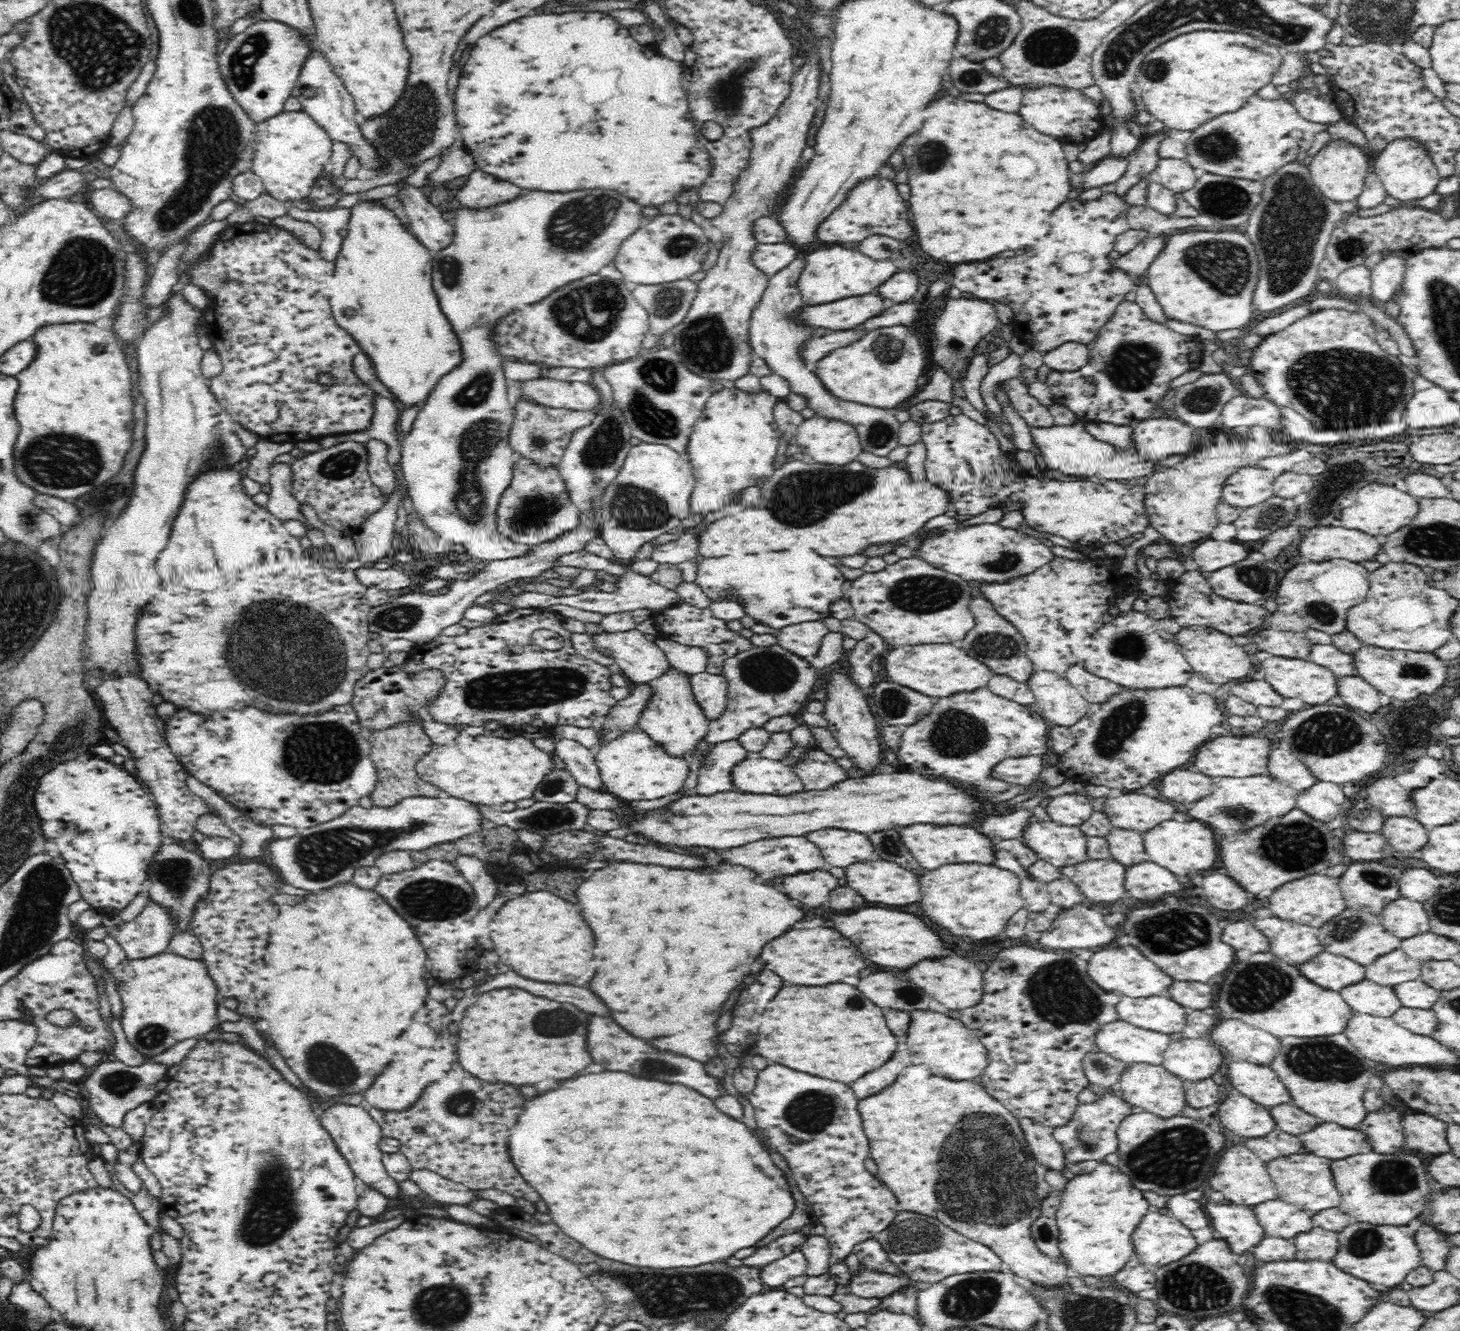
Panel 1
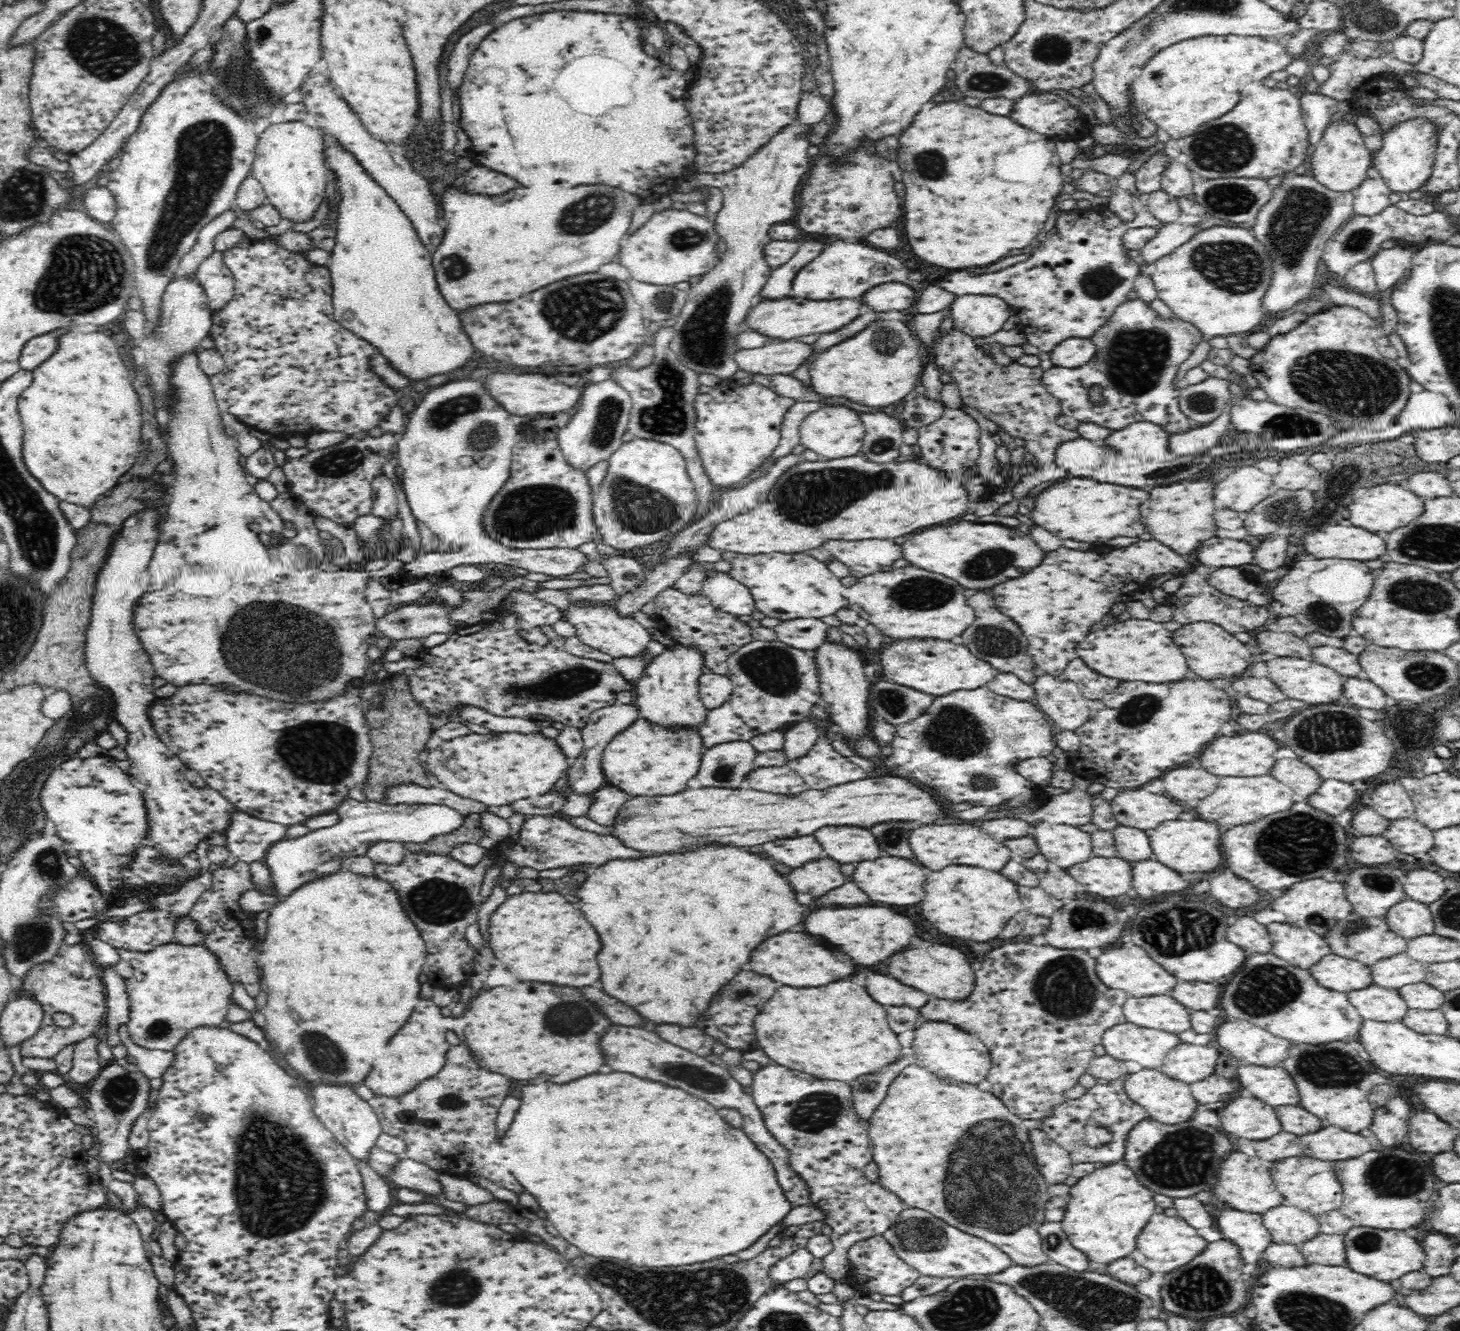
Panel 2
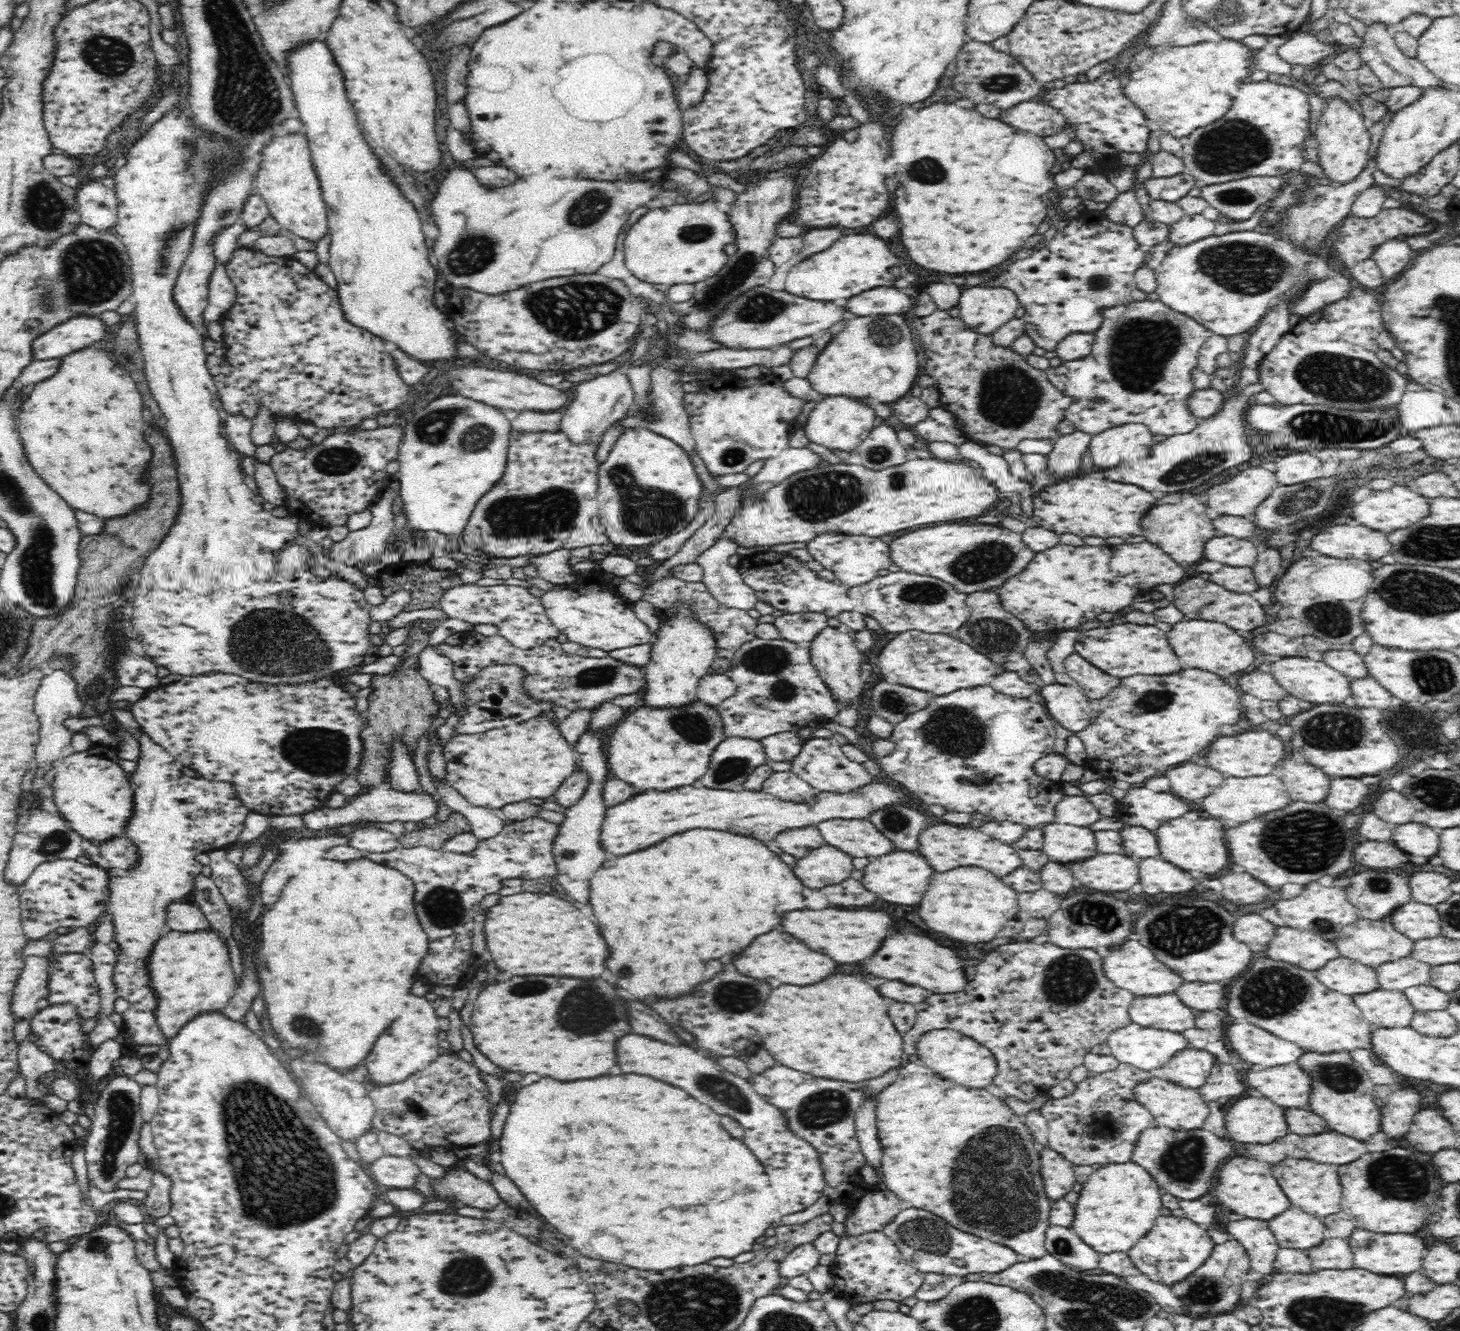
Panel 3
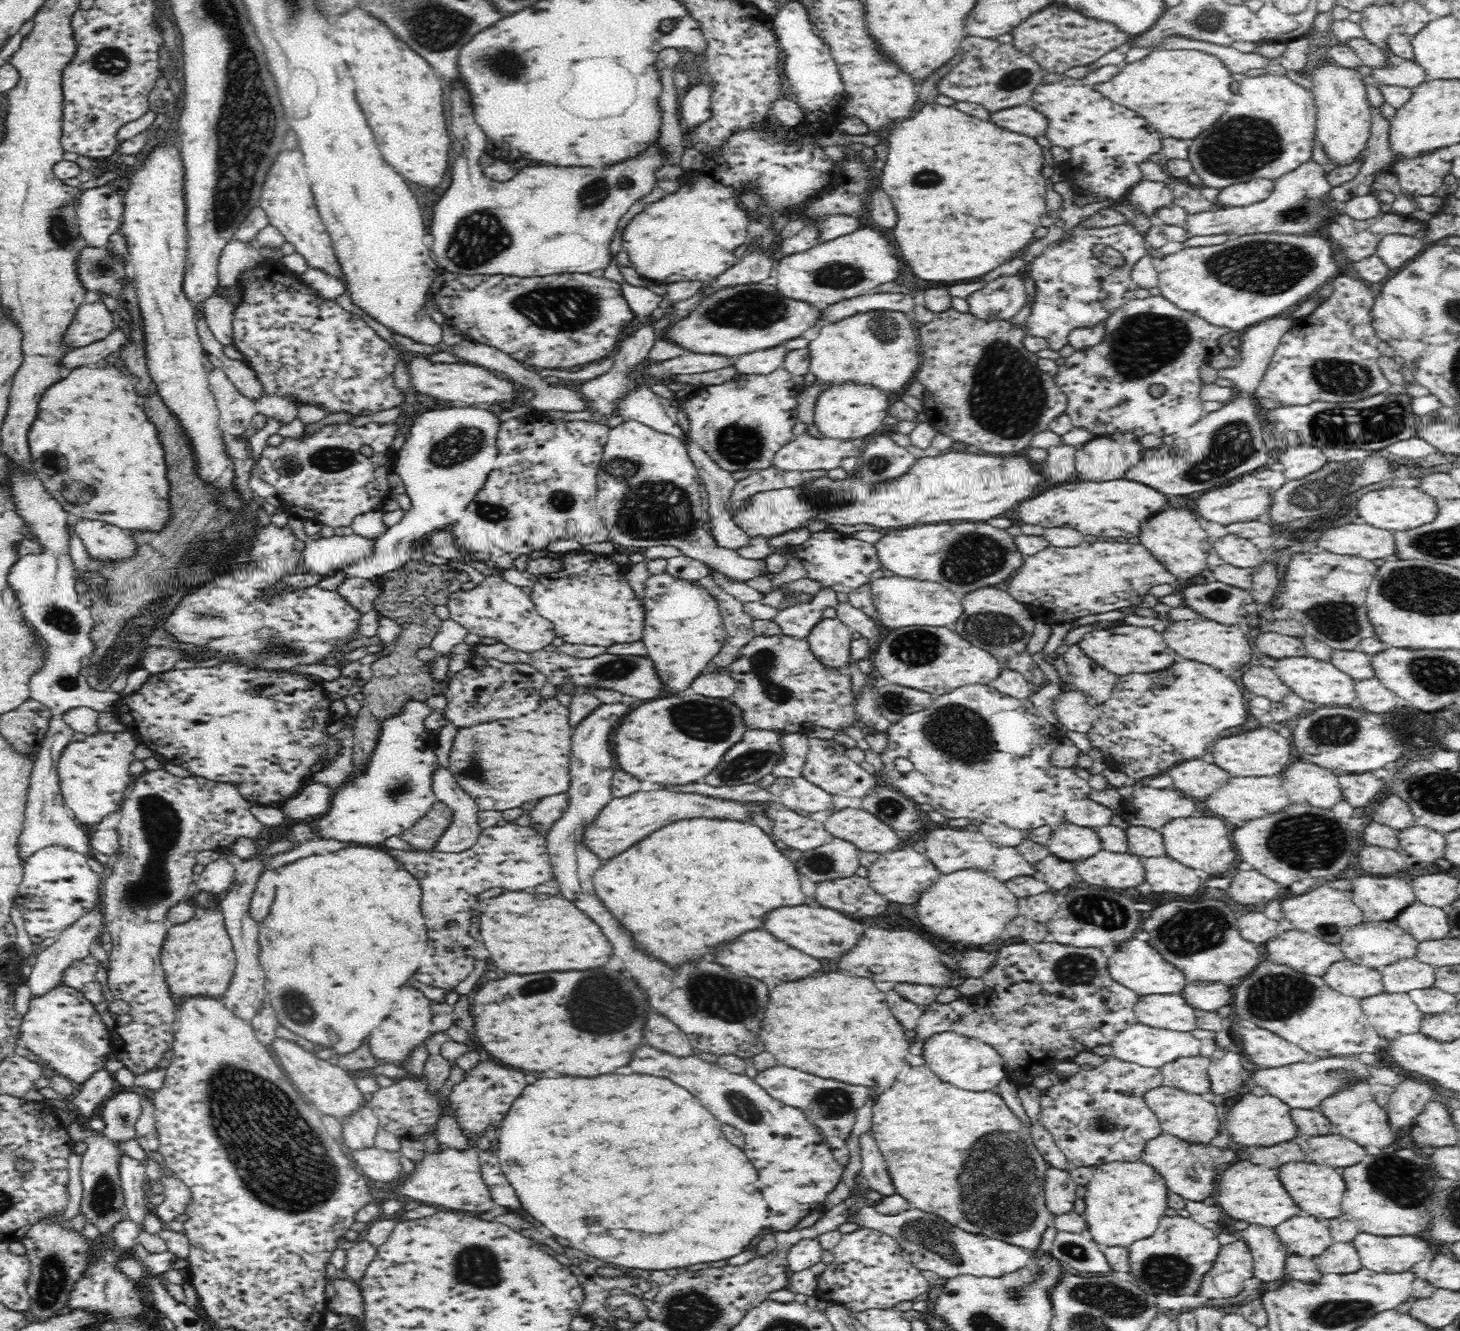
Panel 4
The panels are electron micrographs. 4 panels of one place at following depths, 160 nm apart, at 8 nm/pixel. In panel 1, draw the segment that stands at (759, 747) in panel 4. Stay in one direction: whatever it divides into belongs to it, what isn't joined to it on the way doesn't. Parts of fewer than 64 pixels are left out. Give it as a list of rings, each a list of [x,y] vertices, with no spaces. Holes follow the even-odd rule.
[[[730,740],[716,744],[710,754],[703,760],[698,770],[696,790],[702,795],[711,795],[715,792],[735,790],[732,774],[744,762],[744,759],[753,755],[742,747],[739,740]]]

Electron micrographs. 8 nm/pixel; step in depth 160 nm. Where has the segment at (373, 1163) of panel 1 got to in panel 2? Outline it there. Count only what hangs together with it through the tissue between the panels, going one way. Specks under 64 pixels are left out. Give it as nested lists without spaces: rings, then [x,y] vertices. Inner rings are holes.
[[[319,1081],[312,1088],[313,1109],[320,1122],[336,1136],[352,1153],[354,1160],[364,1159],[367,1162],[368,1151],[377,1141],[382,1132],[381,1124],[371,1104],[362,1096],[356,1094],[356,1086],[351,1084],[338,1084],[332,1081]]]

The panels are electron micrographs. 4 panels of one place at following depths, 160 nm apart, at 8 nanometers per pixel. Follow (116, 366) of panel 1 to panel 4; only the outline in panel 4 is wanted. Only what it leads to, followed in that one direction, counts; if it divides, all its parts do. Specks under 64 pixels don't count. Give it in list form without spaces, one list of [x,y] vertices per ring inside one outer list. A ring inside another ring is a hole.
[[[82,365],[48,388],[39,407],[38,418],[28,432],[34,476],[60,503],[62,510],[74,518],[100,520],[125,531],[155,535],[170,526],[174,520],[172,485],[168,479],[164,445],[160,441],[158,427],[146,415],[130,376],[113,366],[88,368]]]

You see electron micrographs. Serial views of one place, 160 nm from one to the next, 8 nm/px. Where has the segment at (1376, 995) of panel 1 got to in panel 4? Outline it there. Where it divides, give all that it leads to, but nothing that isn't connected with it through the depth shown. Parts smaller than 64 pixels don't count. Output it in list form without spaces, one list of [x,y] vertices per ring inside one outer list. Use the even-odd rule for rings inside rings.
[[[1384,992],[1370,996],[1360,1004],[1384,1040],[1396,1040],[1402,1035],[1421,1032],[1424,1014],[1409,993]]]

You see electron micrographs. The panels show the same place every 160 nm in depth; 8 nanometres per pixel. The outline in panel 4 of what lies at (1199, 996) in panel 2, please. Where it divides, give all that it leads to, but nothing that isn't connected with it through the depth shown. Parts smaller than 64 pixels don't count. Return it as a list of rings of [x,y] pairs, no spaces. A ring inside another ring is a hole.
[[[1200,982],[1200,984],[1188,984],[1182,996],[1195,1009],[1216,1012],[1218,1008],[1234,1002],[1230,988],[1234,986],[1226,986],[1224,982]]]

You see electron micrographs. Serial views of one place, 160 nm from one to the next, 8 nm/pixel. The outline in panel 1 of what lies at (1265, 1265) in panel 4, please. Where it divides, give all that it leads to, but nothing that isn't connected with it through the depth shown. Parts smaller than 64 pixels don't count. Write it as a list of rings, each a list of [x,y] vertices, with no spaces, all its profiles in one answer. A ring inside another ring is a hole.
[[[1210,1201],[1206,1204],[1206,1212],[1216,1228],[1216,1235],[1228,1243],[1237,1256],[1252,1252],[1266,1238],[1251,1207]]]

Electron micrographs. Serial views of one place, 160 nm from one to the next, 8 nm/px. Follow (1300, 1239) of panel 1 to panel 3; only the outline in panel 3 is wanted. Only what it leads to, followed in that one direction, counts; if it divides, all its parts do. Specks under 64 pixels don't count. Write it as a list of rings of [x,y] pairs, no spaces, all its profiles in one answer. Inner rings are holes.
[[[1326,1239],[1307,1251],[1315,1271],[1354,1268],[1354,1254],[1348,1239]]]

